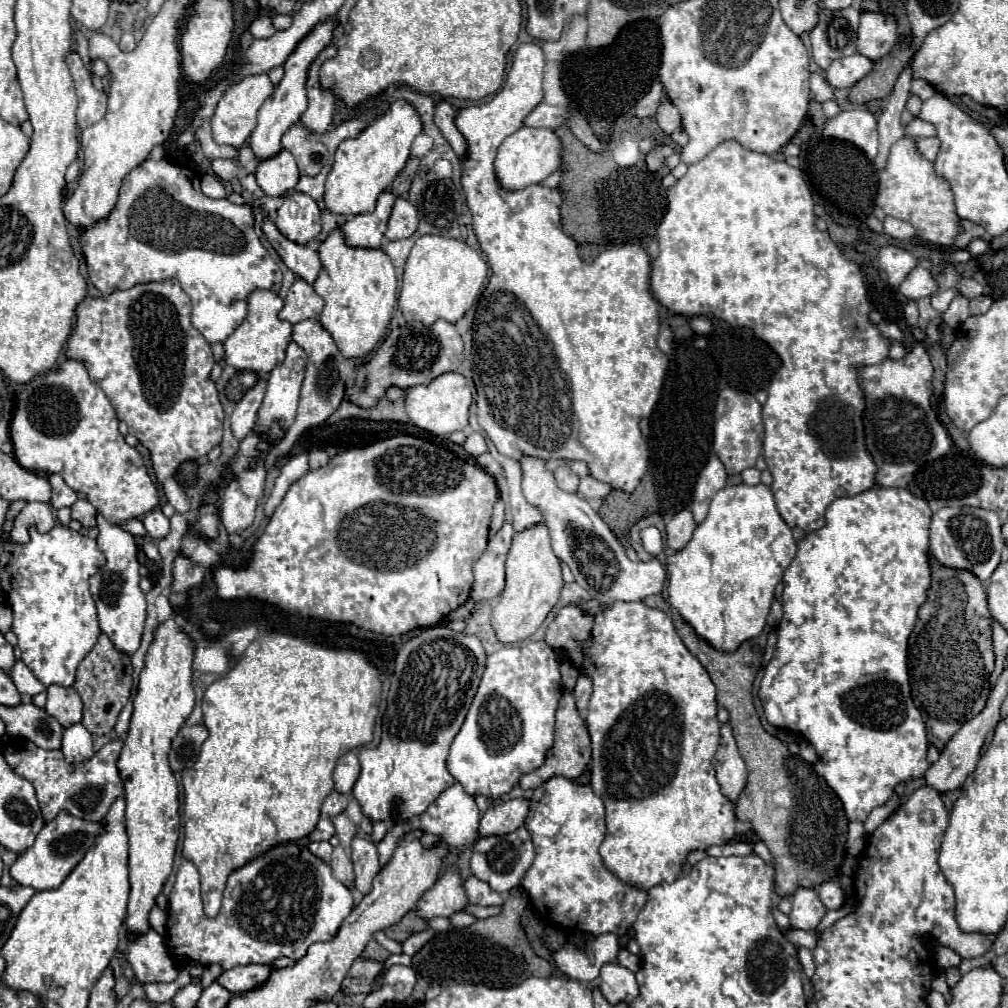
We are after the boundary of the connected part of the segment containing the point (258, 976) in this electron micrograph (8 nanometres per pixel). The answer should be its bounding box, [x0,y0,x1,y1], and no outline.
[218,965,274,993]

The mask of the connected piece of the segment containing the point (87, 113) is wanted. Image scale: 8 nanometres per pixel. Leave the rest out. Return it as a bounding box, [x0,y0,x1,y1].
[66,51,106,129]

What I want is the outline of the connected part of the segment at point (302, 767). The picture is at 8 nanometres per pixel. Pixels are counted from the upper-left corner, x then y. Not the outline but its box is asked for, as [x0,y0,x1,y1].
[182,633,382,917]

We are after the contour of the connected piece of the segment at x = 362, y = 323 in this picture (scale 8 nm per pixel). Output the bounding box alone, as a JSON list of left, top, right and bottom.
[314,229,398,359]

